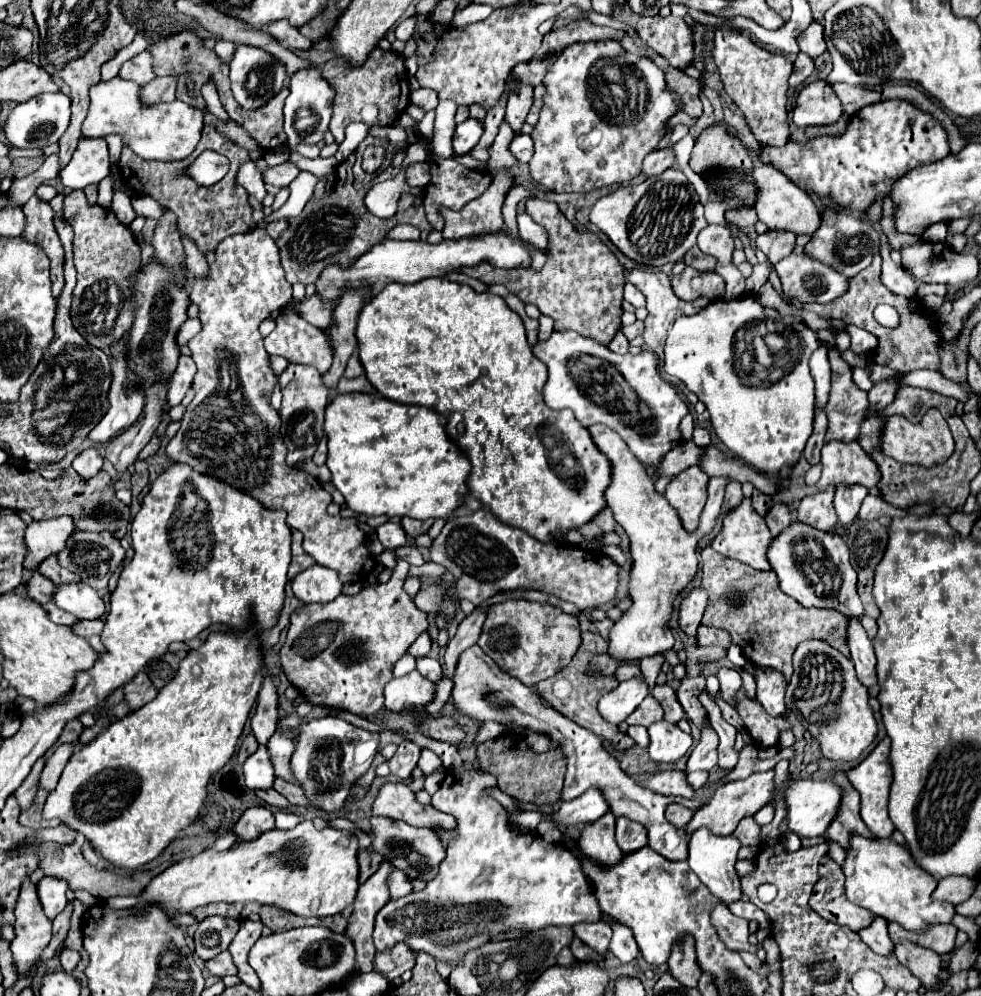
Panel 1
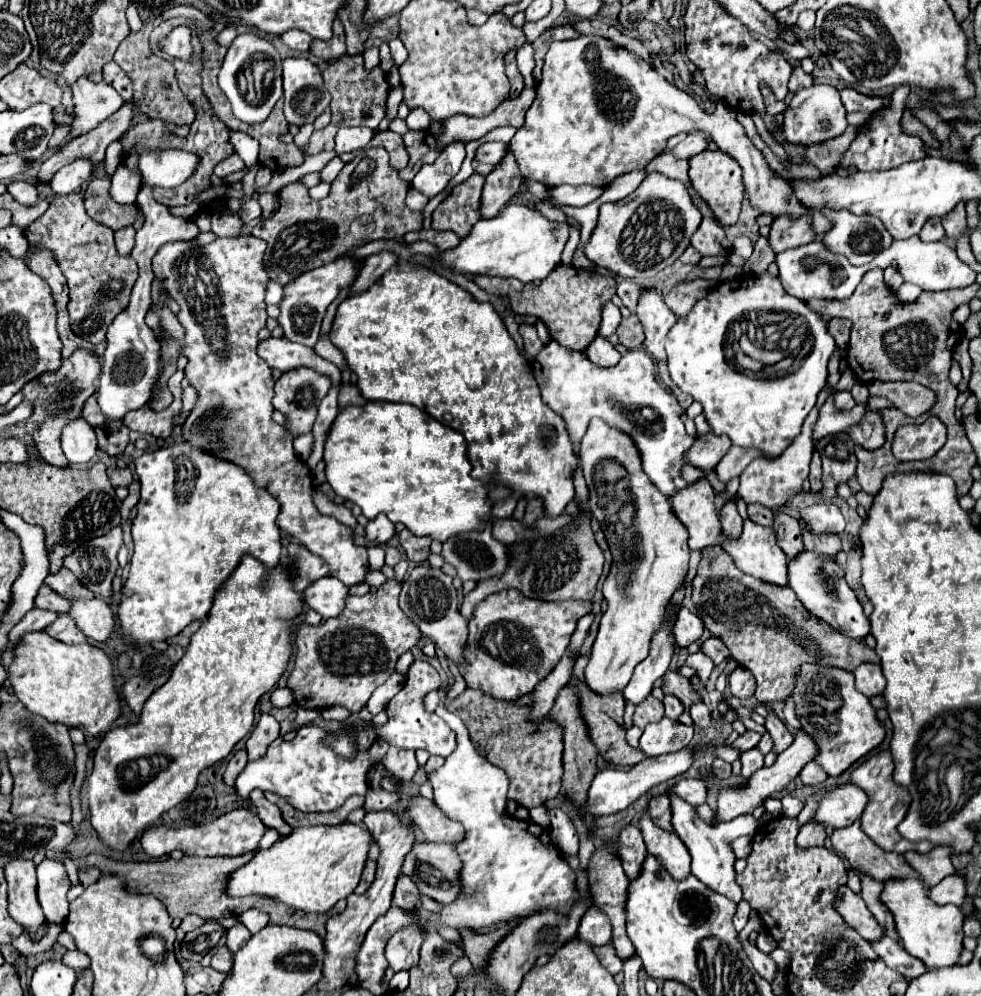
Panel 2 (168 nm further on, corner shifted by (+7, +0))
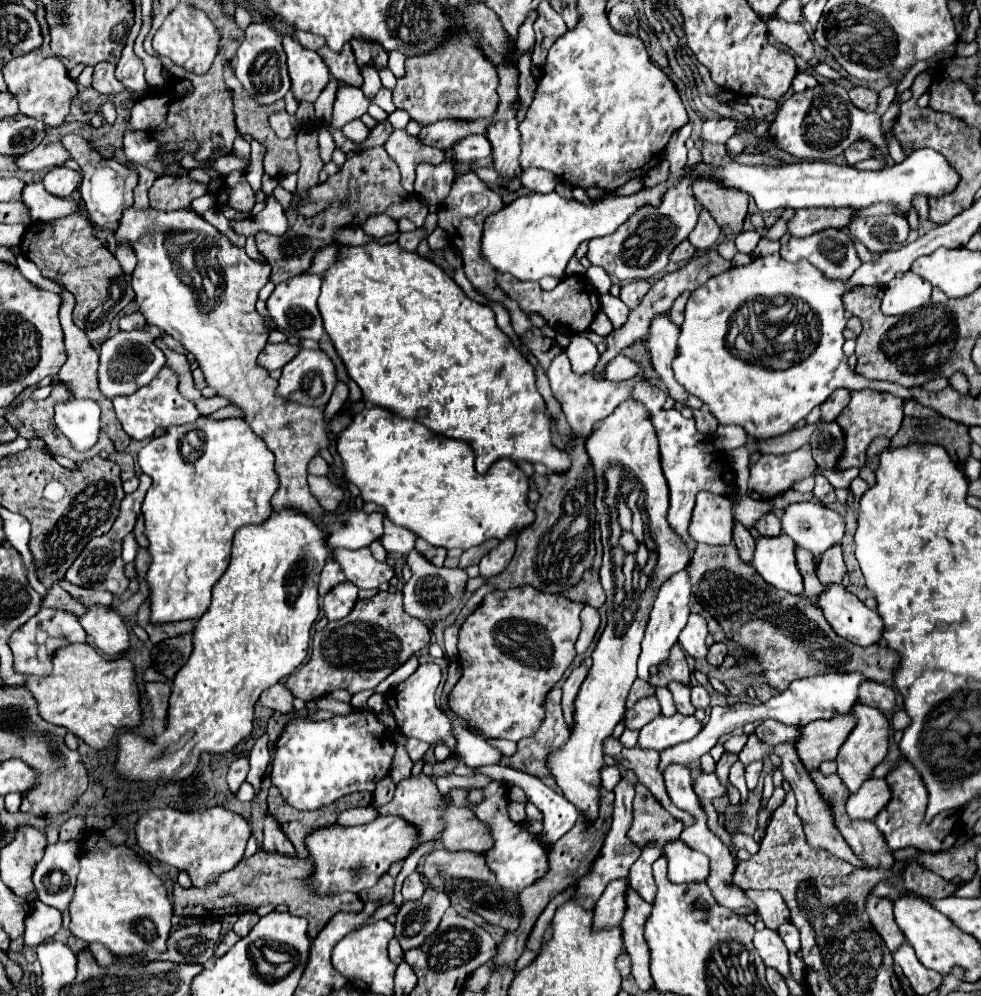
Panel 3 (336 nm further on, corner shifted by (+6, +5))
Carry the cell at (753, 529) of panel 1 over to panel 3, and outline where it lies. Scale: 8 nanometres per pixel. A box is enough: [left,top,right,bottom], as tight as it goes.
[753,534,803,596]

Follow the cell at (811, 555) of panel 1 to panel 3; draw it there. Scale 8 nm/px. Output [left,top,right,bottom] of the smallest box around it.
[819,584,883,646]

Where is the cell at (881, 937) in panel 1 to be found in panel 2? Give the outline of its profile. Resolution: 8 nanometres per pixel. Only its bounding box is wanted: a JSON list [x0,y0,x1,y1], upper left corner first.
[872,935,926,979]

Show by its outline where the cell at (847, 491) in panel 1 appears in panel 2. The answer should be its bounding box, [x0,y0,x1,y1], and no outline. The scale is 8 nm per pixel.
[800,503,846,533]

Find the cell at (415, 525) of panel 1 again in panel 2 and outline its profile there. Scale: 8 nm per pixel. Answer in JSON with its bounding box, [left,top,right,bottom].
[398,529,430,563]

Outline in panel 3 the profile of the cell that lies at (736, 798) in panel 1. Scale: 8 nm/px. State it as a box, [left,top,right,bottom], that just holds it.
[797,716,855,770]

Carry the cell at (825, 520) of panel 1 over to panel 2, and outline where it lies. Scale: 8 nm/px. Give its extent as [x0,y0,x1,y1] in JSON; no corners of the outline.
[802,523,842,557]

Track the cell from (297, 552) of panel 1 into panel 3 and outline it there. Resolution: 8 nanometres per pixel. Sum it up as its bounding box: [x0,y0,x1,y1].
[319,560,347,596]

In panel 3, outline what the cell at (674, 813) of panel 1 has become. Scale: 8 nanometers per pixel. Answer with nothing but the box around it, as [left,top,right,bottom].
[627,784,683,848]

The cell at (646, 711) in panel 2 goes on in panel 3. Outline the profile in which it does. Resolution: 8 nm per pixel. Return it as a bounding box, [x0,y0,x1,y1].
[623,696,661,730]

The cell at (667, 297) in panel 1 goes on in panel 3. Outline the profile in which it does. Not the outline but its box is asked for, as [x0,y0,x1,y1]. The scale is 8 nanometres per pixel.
[647,316,689,404]

